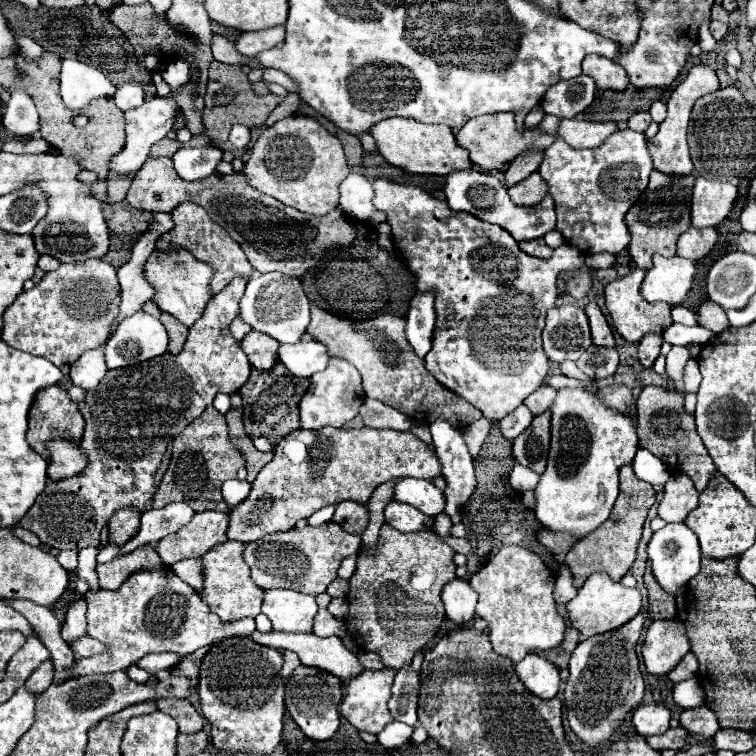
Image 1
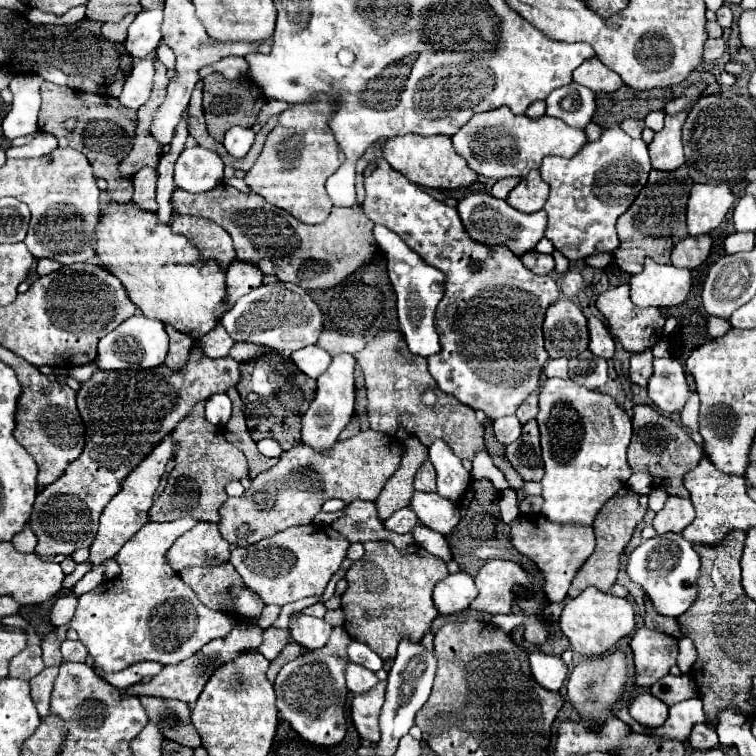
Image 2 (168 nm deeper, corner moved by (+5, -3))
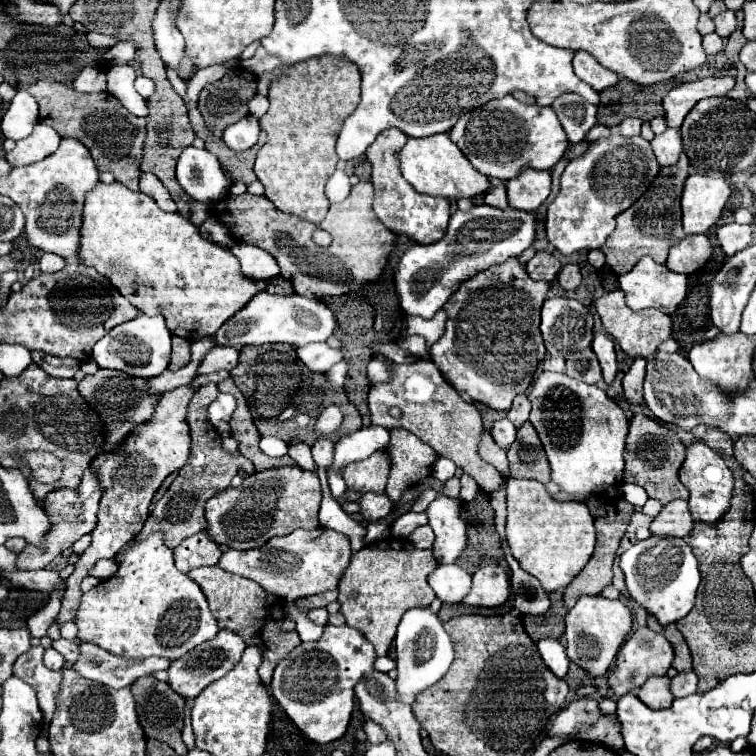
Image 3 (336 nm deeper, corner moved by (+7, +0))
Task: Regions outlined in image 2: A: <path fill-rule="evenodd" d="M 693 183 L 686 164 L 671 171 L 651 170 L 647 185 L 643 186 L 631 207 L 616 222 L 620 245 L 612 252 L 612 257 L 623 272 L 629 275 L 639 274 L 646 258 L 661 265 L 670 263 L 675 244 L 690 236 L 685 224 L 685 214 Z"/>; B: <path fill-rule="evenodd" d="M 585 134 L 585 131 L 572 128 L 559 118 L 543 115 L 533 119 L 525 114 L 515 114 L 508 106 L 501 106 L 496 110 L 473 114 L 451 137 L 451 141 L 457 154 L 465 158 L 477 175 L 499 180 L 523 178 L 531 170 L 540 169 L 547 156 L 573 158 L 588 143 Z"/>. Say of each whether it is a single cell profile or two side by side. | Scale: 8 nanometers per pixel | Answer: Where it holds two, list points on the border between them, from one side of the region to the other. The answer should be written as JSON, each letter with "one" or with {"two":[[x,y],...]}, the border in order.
{"A":"one","B":"one"}

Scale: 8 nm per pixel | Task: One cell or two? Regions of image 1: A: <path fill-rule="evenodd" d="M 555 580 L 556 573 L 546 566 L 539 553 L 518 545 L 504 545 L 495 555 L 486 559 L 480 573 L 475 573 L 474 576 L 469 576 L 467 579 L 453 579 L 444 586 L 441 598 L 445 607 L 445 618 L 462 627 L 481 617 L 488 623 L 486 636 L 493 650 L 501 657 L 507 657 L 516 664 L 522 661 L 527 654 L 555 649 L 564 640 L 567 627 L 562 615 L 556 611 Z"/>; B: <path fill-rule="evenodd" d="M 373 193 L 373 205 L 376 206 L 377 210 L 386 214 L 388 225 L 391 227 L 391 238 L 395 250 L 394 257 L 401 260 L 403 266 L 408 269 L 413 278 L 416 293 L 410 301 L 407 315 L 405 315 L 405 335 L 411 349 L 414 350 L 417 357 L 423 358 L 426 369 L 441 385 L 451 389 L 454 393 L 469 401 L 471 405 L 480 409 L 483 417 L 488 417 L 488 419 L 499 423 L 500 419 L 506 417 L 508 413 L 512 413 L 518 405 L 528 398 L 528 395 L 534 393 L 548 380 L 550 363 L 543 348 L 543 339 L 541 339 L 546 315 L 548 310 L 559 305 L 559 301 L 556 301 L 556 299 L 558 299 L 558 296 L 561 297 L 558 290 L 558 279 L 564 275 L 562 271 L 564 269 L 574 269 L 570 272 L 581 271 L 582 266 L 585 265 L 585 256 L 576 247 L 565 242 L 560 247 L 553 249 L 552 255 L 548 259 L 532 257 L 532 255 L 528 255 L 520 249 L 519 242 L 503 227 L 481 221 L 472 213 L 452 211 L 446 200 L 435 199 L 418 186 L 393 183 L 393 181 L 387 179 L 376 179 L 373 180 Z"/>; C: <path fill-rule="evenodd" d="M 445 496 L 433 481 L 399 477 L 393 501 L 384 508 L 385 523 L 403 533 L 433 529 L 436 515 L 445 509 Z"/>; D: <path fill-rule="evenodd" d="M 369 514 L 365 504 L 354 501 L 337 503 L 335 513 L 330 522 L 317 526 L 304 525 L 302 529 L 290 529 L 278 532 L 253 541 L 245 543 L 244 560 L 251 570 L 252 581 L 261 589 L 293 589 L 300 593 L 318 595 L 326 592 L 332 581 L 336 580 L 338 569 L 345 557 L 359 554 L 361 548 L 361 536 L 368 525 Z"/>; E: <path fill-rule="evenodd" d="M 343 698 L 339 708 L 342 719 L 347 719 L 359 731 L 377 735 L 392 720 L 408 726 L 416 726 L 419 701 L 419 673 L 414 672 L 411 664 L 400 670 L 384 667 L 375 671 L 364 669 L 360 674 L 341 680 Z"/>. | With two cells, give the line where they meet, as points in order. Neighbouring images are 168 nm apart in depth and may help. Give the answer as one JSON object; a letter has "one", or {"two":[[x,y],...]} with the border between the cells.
{"A":{"two":[[468,578],[471,588],[477,595],[475,605],[475,615],[477,617]]},"B":{"two":[[416,292],[427,291],[434,297],[435,319],[431,346],[423,358]]},"C":{"two":[[393,500],[410,504],[432,518]]},"D":{"two":[[331,520],[339,524],[347,532],[360,536]]},"E":{"two":[[397,670],[391,685],[391,696],[387,702],[388,712],[393,719]]}}

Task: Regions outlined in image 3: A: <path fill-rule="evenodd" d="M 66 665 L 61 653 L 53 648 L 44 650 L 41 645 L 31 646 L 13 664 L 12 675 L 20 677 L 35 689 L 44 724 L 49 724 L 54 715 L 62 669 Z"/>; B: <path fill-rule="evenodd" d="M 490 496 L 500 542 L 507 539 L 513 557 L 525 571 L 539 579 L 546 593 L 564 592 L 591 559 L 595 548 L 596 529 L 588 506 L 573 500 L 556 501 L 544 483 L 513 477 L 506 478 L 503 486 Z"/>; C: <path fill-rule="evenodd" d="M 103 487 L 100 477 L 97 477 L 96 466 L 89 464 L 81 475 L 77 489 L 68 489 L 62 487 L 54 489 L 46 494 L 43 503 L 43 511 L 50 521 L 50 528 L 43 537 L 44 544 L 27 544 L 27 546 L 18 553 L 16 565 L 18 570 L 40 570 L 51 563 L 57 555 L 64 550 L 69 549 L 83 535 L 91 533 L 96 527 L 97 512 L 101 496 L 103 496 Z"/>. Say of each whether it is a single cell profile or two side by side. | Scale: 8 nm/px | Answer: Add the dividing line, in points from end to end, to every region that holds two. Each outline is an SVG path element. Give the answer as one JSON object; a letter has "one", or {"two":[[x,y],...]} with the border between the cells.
{"A":{"two":[[44,650],[43,663],[48,668],[61,671]]},"B":{"two":[[505,481],[505,509],[506,537]]},"C":"one"}

